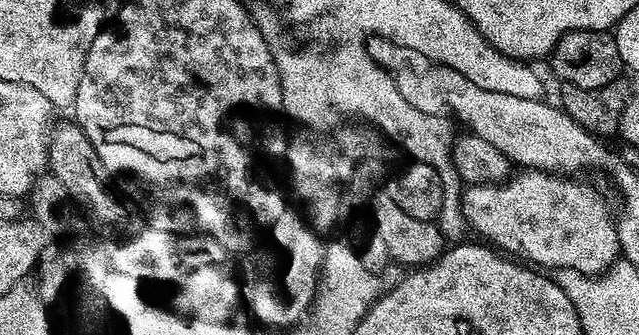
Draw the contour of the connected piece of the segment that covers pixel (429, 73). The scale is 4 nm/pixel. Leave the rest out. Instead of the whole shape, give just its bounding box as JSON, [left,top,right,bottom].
[367,36,608,176]

